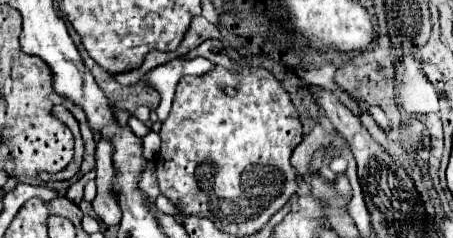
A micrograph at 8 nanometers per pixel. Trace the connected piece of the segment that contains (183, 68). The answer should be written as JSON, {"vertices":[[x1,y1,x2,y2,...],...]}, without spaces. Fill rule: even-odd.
{"vertices":[[194,57,194,59,174,59,166,65,160,65,160,67,154,67,152,71,148,71,140,81,154,87,162,95,162,101,156,109,158,119,164,121,168,117,170,103,172,103,176,83,180,81,180,77,184,77,184,75,204,75,212,67,214,67,214,63,210,63,208,59]]}

